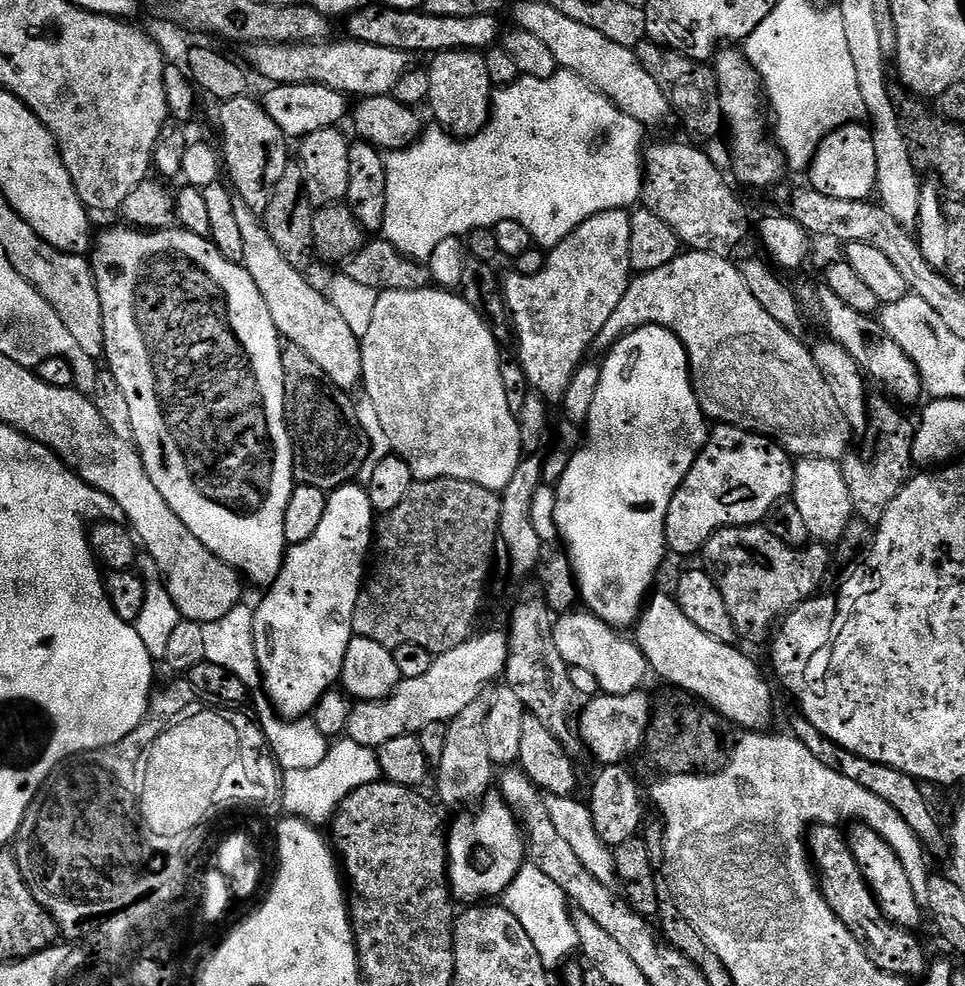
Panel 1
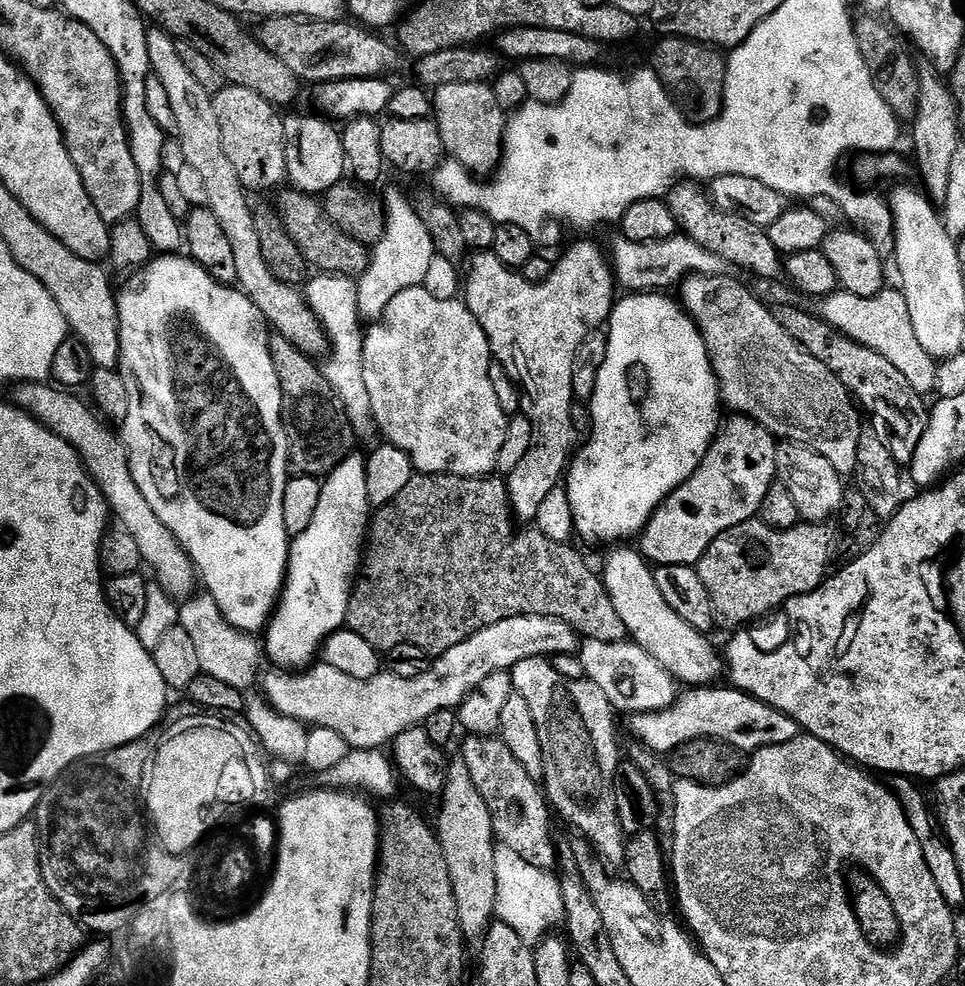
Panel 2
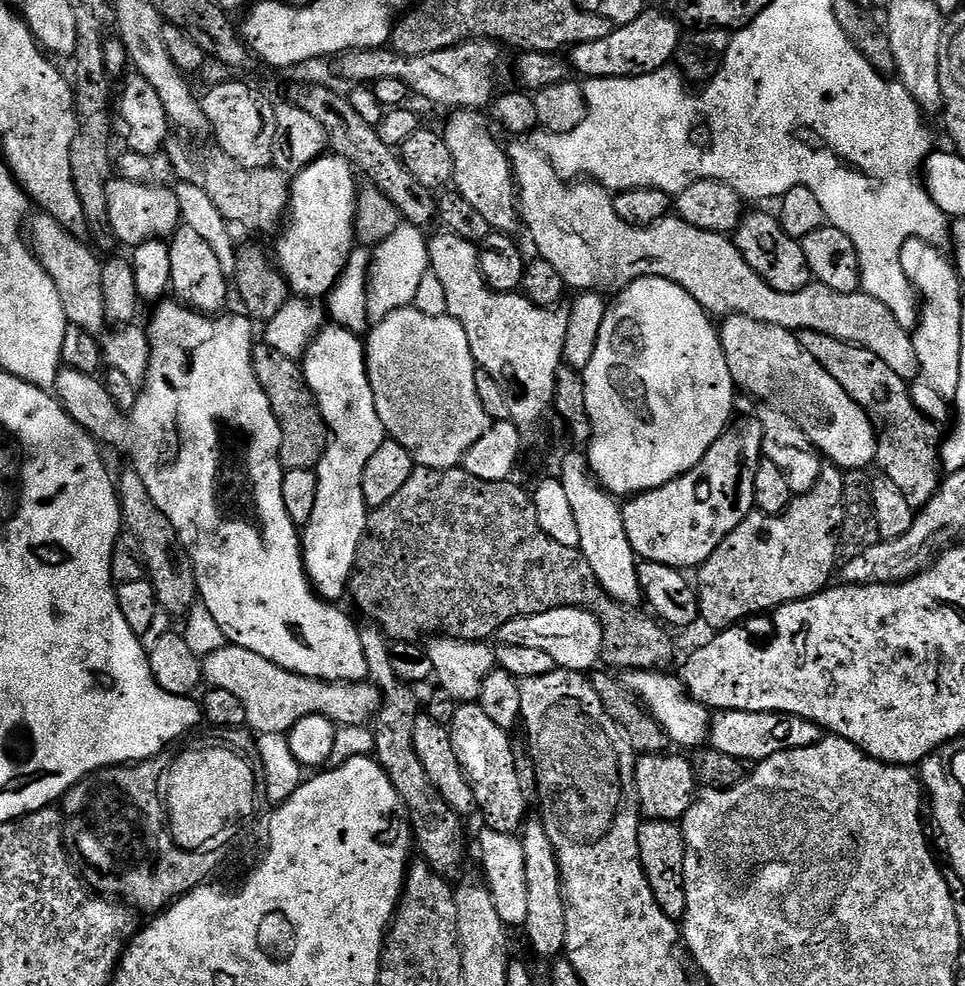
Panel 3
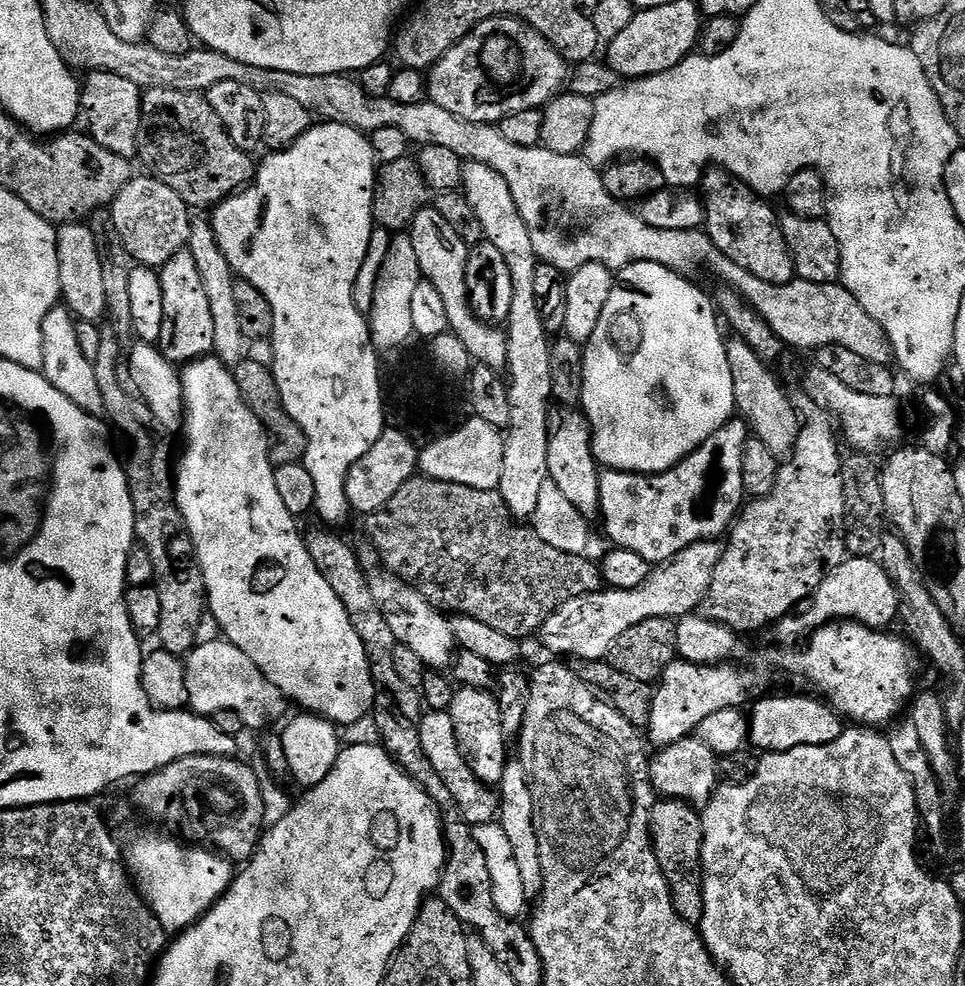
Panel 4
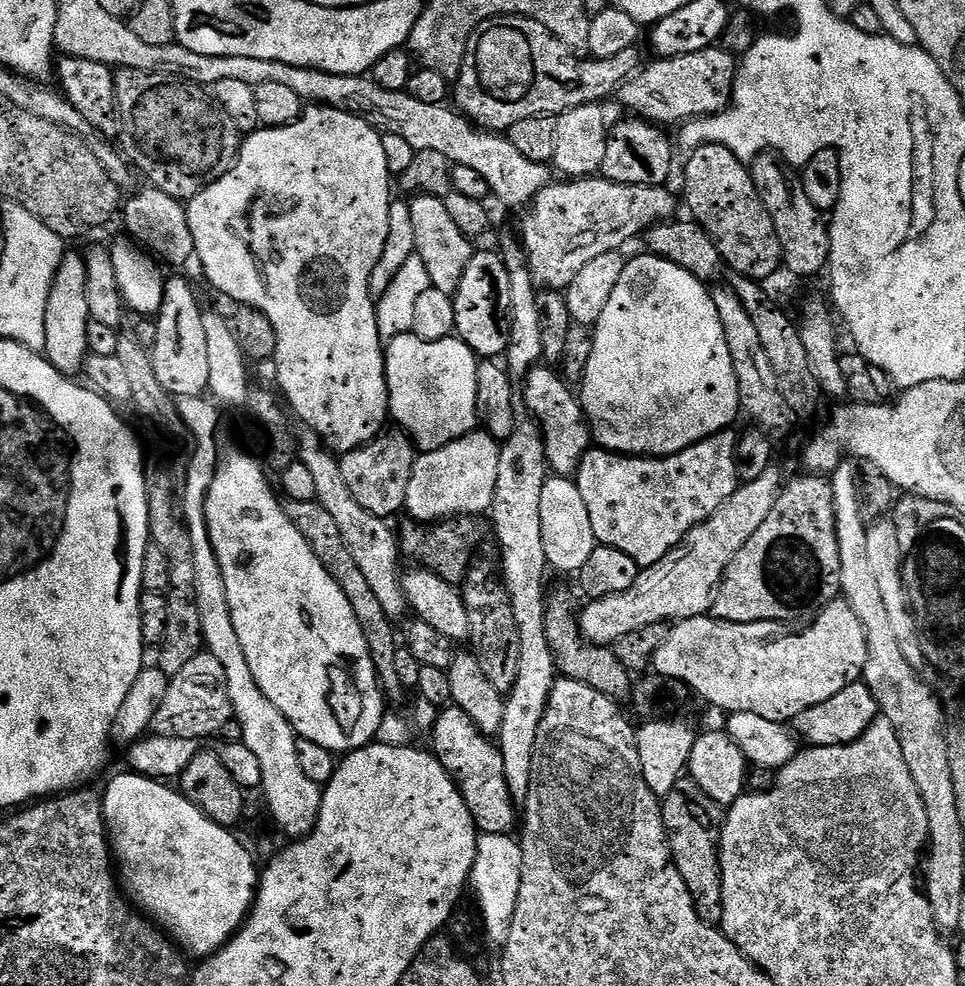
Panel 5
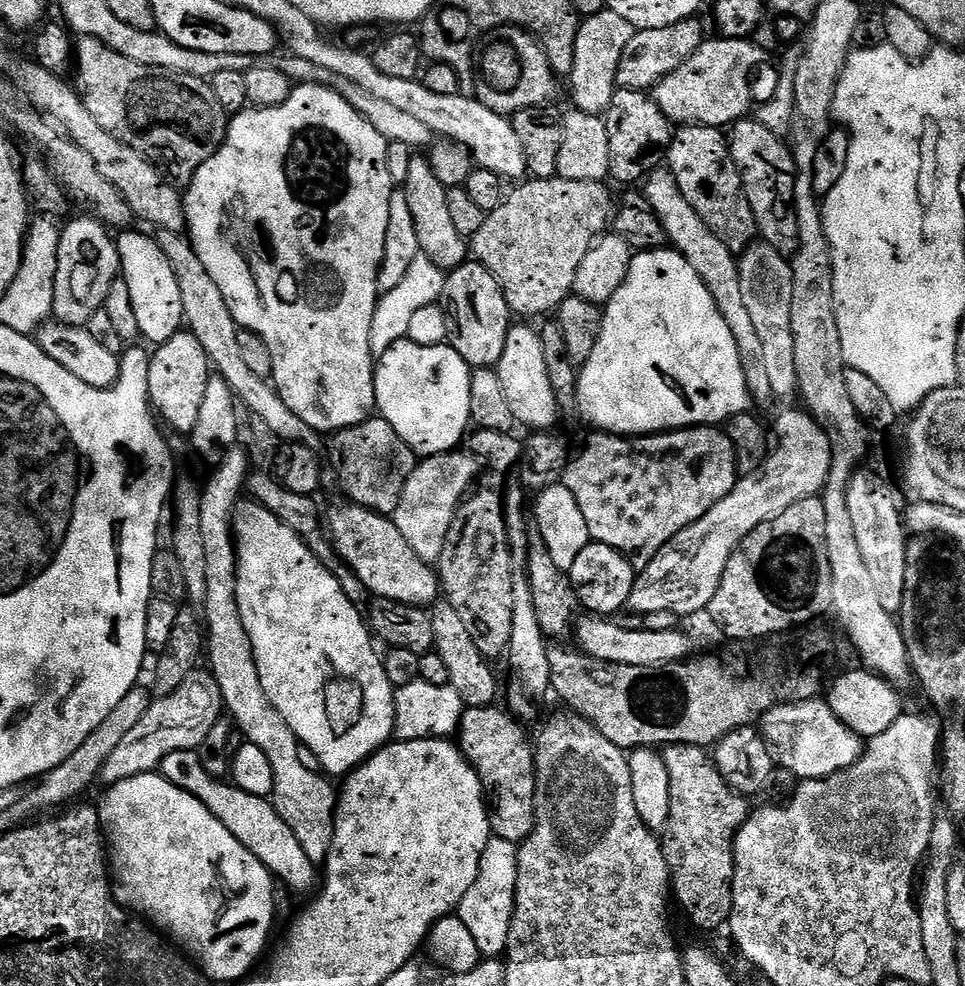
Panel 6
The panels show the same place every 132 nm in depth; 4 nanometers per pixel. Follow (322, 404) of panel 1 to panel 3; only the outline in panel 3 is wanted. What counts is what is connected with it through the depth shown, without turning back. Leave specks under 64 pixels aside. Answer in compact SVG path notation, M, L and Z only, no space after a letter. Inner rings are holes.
M263 342L257 343L252 349L252 365L262 390L268 393L274 418L280 427L280 463L285 469L315 469L328 449L330 433L320 416L316 399L304 380L303 367L297 361L286 358L286 354L275 352L271 346Z

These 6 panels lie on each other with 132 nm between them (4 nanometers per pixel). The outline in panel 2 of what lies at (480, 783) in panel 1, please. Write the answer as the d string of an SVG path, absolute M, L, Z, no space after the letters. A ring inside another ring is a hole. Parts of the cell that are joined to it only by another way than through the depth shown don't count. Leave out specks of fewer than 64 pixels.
M456 758L449 763L446 784L438 797L440 813L434 816L436 836L440 839L442 854L446 854L446 870L450 870L450 882L454 886L454 903L458 905L458 922L462 926L465 941L479 942L488 933L488 927L494 923L496 915L496 899L498 898L498 882L496 881L496 850L498 841L492 829L490 806L486 798L474 786L474 778L464 765L463 759Z

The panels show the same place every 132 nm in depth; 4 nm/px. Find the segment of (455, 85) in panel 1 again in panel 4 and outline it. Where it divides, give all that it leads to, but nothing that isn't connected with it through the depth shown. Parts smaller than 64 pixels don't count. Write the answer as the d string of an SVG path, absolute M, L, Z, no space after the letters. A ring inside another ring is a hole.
M465 163L462 191L470 202L470 206L474 206L474 211L478 213L478 219L482 221L485 241L493 244L502 253L502 258L506 258L506 266L510 266L510 278L514 278L514 306L510 306L510 318L506 325L508 333L506 383L510 394L510 422L506 429L507 436L504 441L506 458L498 490L513 516L524 522L535 517L538 510L538 498L542 495L542 482L549 480L548 455L550 454L552 432L550 424L548 428L548 407L553 407L554 404L552 387L550 386L550 350L552 345L550 334L542 326L542 314L538 310L538 298L534 294L534 270L538 261L534 242L530 242L532 232L526 226L526 222L522 222L522 214L518 214L514 194L510 192L506 178L502 174L498 174L498 170L485 164Z

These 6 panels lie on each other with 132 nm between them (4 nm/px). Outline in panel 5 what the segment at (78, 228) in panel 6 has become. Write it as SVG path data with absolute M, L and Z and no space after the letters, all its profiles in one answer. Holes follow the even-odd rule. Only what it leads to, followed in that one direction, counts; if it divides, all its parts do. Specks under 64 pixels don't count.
M68 250L54 274L50 298L46 302L46 346L43 355L69 378L75 377L83 369L90 355L86 346L89 319L90 306L86 306L86 262L79 251Z

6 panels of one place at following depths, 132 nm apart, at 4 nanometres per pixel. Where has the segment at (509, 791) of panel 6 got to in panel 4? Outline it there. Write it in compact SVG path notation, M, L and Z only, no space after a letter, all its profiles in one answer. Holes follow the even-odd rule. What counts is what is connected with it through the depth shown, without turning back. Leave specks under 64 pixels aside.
M425 711L421 718L422 747L430 758L436 773L442 778L444 785L451 791L451 797L458 804L458 812L471 828L497 823L500 815L500 798L495 787L484 784L470 770L468 759L458 742L458 734L454 730L452 715L448 712Z

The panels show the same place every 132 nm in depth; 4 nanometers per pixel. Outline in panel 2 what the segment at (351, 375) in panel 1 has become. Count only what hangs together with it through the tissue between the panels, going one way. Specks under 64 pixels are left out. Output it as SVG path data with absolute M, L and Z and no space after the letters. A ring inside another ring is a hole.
M148 28L147 49L149 50L151 73L162 80L174 110L177 122L177 133L180 138L180 152L183 163L194 166L206 186L206 207L222 222L222 230L226 230L226 238L230 238L230 247L234 250L234 266L238 266L236 284L240 291L246 293L258 306L265 321L279 335L285 336L294 346L298 346L309 356L319 357L319 352L327 353L330 348L327 333L323 325L309 306L307 299L300 296L295 287L283 284L266 266L258 246L258 230L254 208L248 205L249 193L238 182L238 174L230 158L226 158L226 150L222 146L222 126L218 126L218 114L214 114L213 93L202 90L202 86L194 79L194 74L182 62L178 54L177 39L163 28Z

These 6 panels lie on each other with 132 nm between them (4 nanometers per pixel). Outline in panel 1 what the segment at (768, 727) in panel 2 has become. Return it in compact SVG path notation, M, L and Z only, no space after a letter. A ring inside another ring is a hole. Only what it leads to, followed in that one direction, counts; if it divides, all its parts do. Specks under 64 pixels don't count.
M644 690L625 696L597 694L583 705L579 713L578 735L583 747L588 747L596 755L597 765L624 764L627 756L632 756L644 748L644 735L648 733L648 726L653 719L652 700Z

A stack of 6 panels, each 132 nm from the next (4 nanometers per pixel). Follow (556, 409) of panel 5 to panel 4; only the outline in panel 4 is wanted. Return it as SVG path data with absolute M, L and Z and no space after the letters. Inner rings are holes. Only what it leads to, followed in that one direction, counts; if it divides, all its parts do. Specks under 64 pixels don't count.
M568 410L560 420L560 425L555 425L550 442L548 455L548 479L553 480L566 494L566 498L582 515L595 518L600 513L600 478L601 465L592 452L592 427L588 417L580 410Z

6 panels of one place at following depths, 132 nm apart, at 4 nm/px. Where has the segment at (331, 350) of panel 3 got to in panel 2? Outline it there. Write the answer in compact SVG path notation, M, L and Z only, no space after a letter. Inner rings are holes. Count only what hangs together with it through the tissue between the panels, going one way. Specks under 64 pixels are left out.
M359 454L347 456L339 466L328 473L323 481L322 498L318 498L318 510L307 530L302 530L290 544L288 575L284 577L284 591L278 607L267 625L268 637L263 638L262 648L280 670L303 670L317 659L324 641L345 627L348 603L352 597L352 585L362 563L362 553L370 523L370 505L366 494L365 457Z

